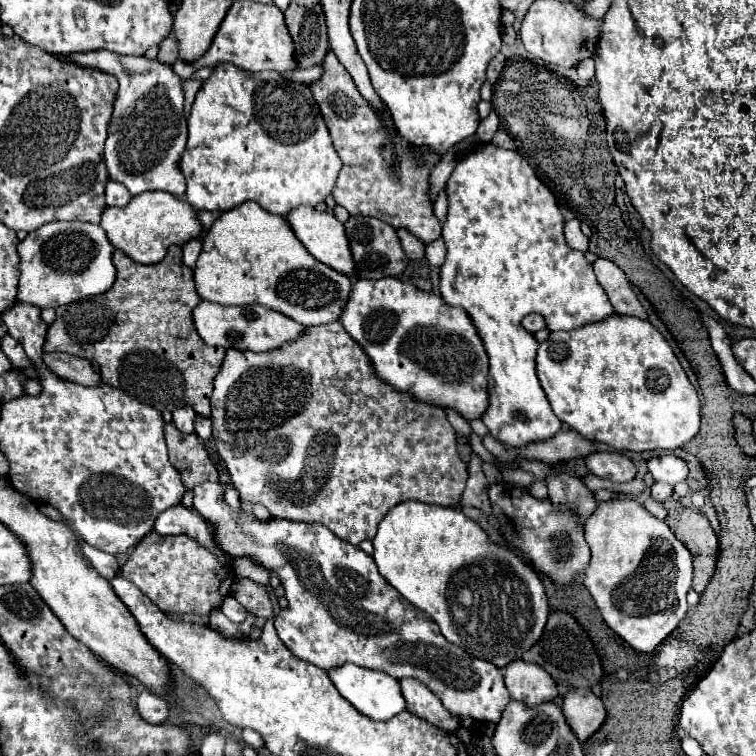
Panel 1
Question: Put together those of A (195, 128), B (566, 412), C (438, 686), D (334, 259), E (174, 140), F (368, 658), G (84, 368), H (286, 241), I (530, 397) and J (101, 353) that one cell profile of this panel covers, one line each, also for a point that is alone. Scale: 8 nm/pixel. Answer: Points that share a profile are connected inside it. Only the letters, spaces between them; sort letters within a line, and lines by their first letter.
A
B
C F
D
E
G
H
I
J

